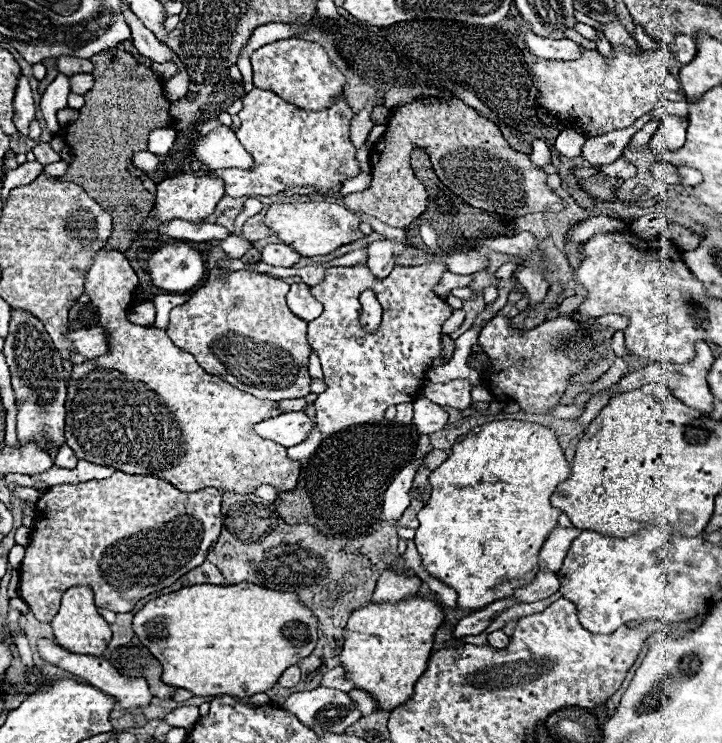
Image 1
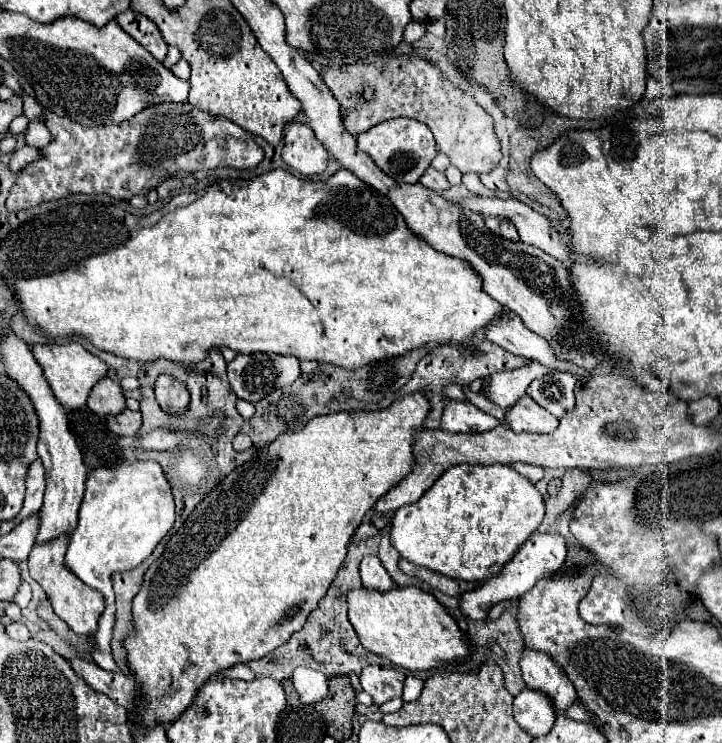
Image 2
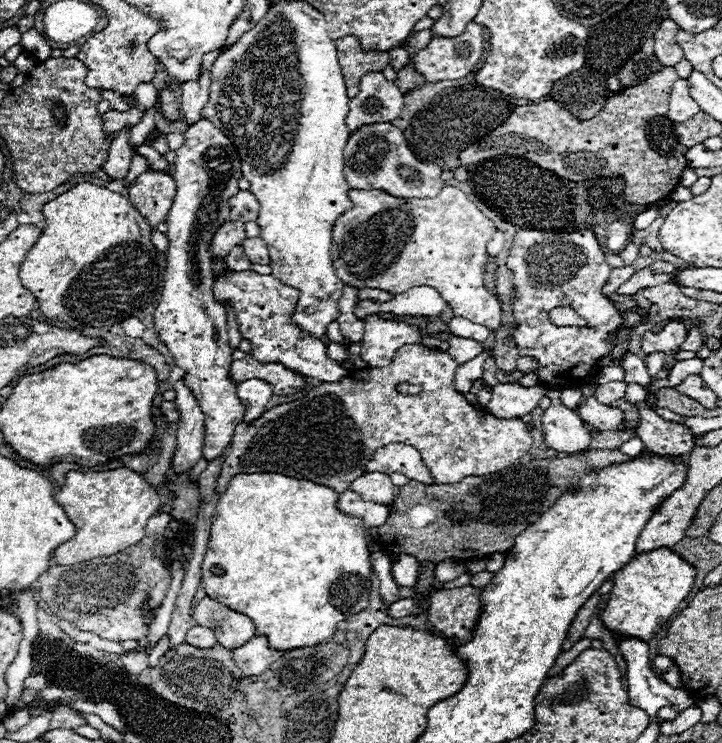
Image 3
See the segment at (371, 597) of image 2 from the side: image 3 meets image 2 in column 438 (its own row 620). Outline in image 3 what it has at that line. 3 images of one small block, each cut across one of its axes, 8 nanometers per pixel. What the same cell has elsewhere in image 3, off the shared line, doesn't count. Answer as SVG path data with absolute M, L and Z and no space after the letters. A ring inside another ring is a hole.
M658 548L650 552L642 552L632 558L622 570L618 570L612 578L614 588L608 596L600 618L606 628L612 630L614 636L632 636L640 640L650 640L660 628L662 622L670 618L672 612L680 606L680 602L690 594L694 586L696 568L680 558L670 548Z

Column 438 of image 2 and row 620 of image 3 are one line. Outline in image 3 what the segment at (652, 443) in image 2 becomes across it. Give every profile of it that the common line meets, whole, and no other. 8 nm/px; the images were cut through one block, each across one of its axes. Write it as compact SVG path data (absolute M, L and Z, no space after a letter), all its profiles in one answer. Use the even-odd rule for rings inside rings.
M462 586L454 590L436 590L430 594L428 620L448 640L464 644L476 626L480 604L480 588Z

